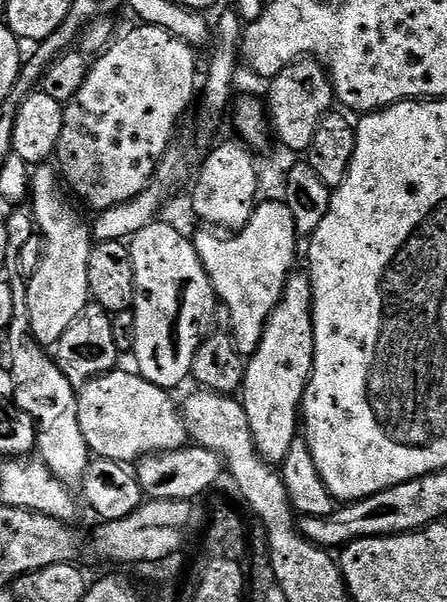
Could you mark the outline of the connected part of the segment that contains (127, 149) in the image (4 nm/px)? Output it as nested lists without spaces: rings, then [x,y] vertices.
[[[136,25],[129,35],[122,36],[120,40],[117,38],[96,59],[97,63],[95,60],[89,66],[86,81],[82,81],[82,89],[78,89],[70,103],[64,104],[62,137],[58,137],[54,159],[60,162],[58,171],[67,190],[72,190],[86,206],[93,207],[93,212],[106,212],[111,207],[138,197],[147,189],[157,165],[173,146],[172,134],[184,110],[191,103],[193,106],[198,91],[196,55],[193,48],[178,37],[166,33],[166,29]]]

